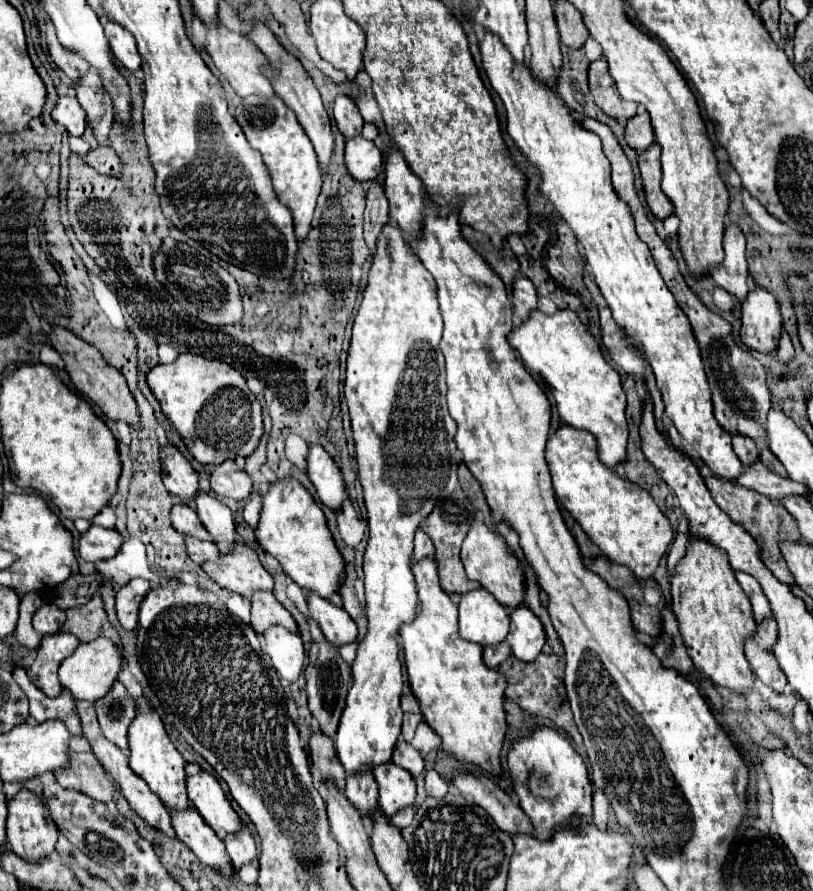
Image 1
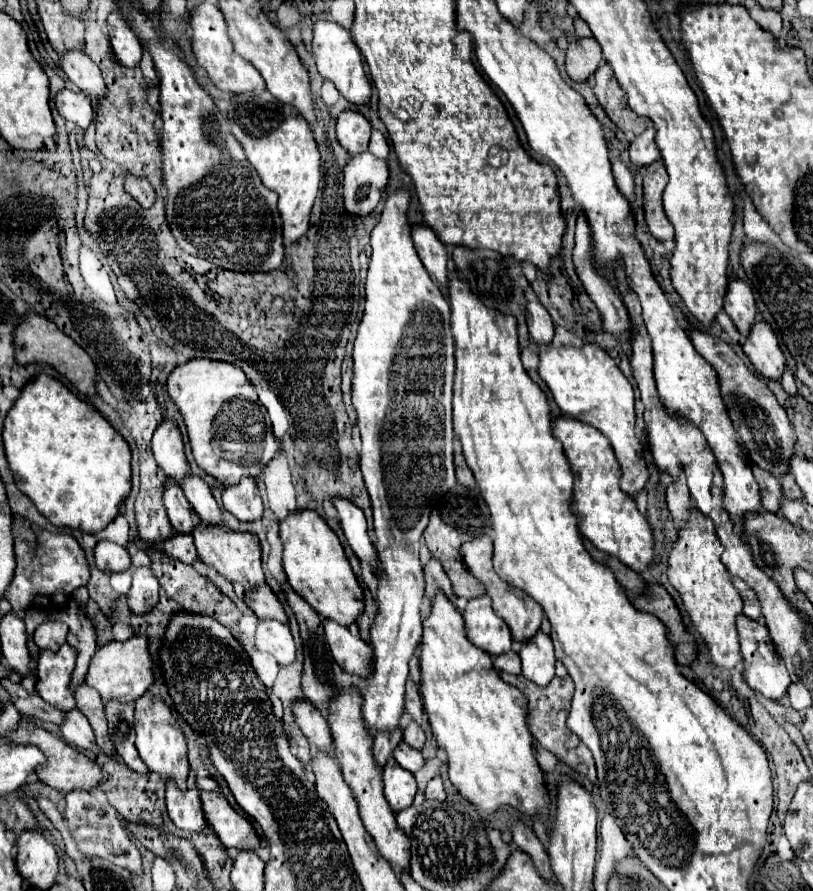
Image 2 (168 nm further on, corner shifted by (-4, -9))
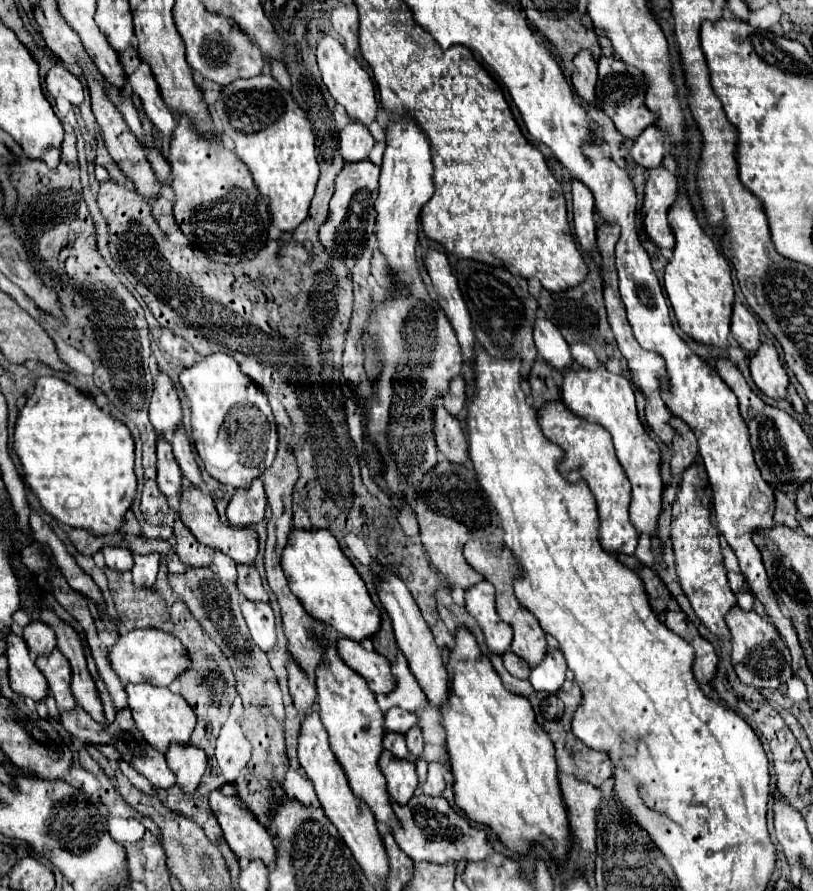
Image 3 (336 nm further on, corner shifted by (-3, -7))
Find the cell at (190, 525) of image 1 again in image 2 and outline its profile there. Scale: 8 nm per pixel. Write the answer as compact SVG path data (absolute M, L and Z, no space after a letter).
M166 484L164 506L168 512L170 524L178 534L192 534L194 528L202 524L202 520L196 516L196 512L192 512L192 506L188 504L188 500L178 484Z

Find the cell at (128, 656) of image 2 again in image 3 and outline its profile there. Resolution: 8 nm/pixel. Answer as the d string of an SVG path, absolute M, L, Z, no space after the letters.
M137 628L121 634L117 644L109 652L111 668L117 672L123 684L147 682L153 686L169 686L177 676L189 668L189 654L179 638L157 628Z

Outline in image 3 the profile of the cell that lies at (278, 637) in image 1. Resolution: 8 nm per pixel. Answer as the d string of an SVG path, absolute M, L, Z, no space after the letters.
M243 600L241 602L241 612L245 616L245 622L251 630L251 636L255 640L255 644L269 652L275 646L275 616L273 610L267 602L251 602L251 600Z

